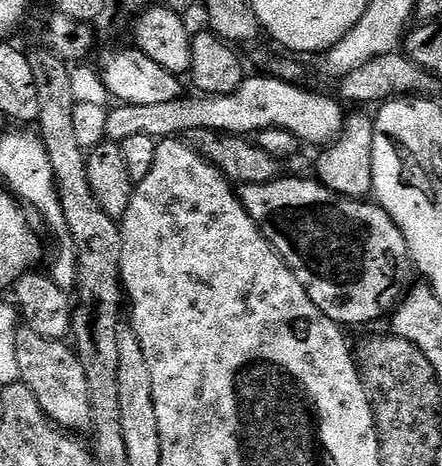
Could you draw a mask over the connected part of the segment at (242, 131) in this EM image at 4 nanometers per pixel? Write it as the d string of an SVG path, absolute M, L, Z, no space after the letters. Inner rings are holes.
M270 76L262 77L244 77L237 92L223 96L205 94L194 96L195 98L184 96L177 100L168 100L165 104L116 105L109 113L107 137L110 141L119 143L129 136L138 134L160 140L185 136L197 128L240 136L255 136L265 128L285 128L285 132L293 132L303 144L330 144L335 141L343 130L345 117L344 103L338 97L326 98L323 94L314 94L313 91L306 90L306 85L303 84L286 82Z

